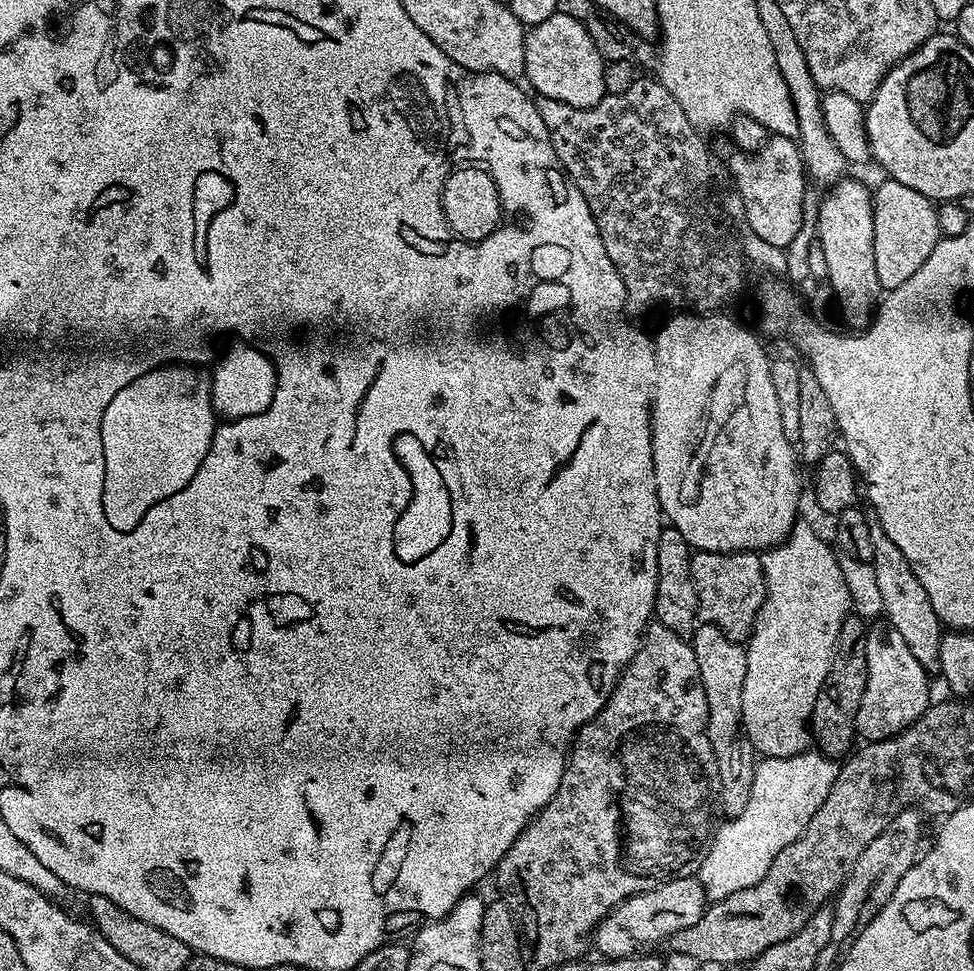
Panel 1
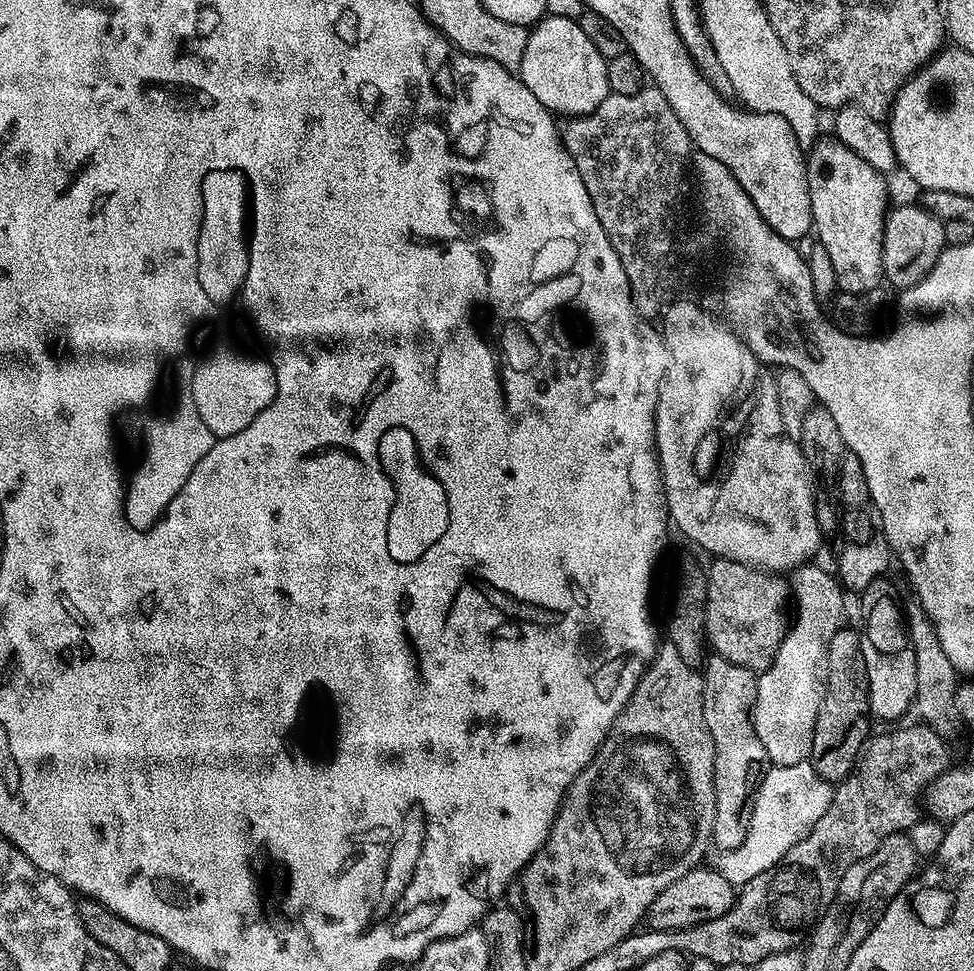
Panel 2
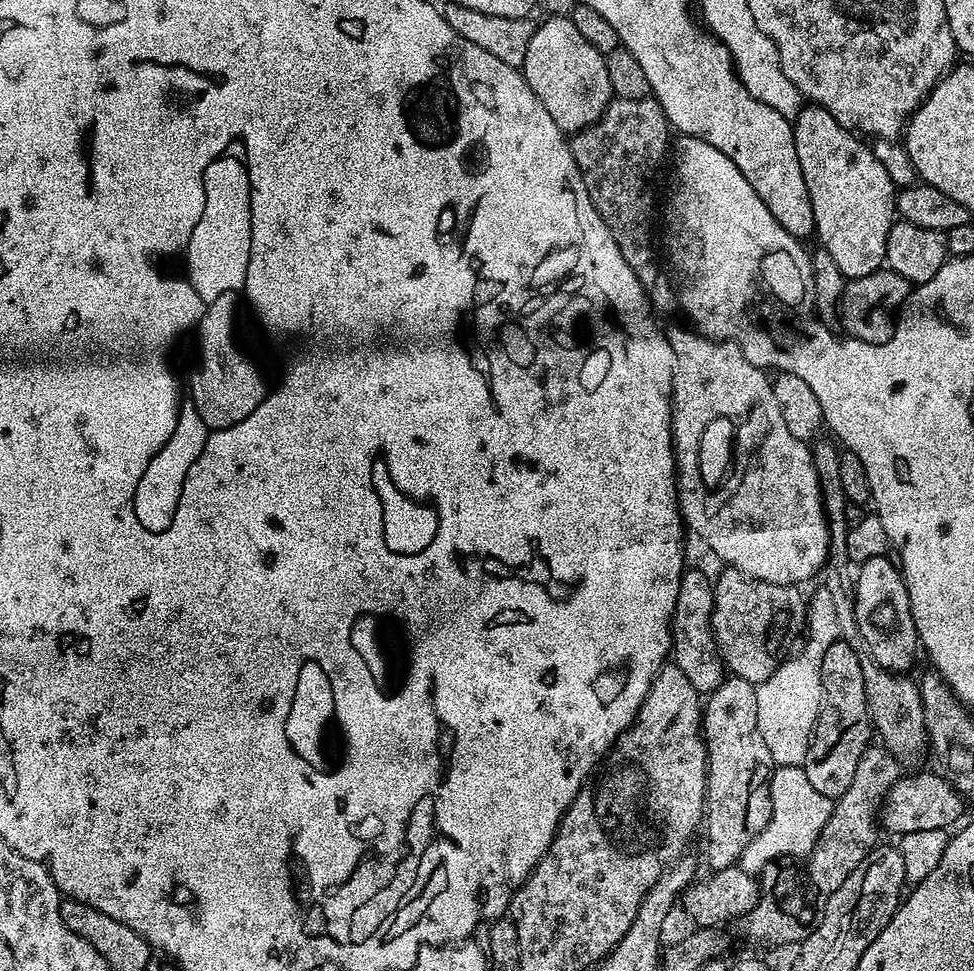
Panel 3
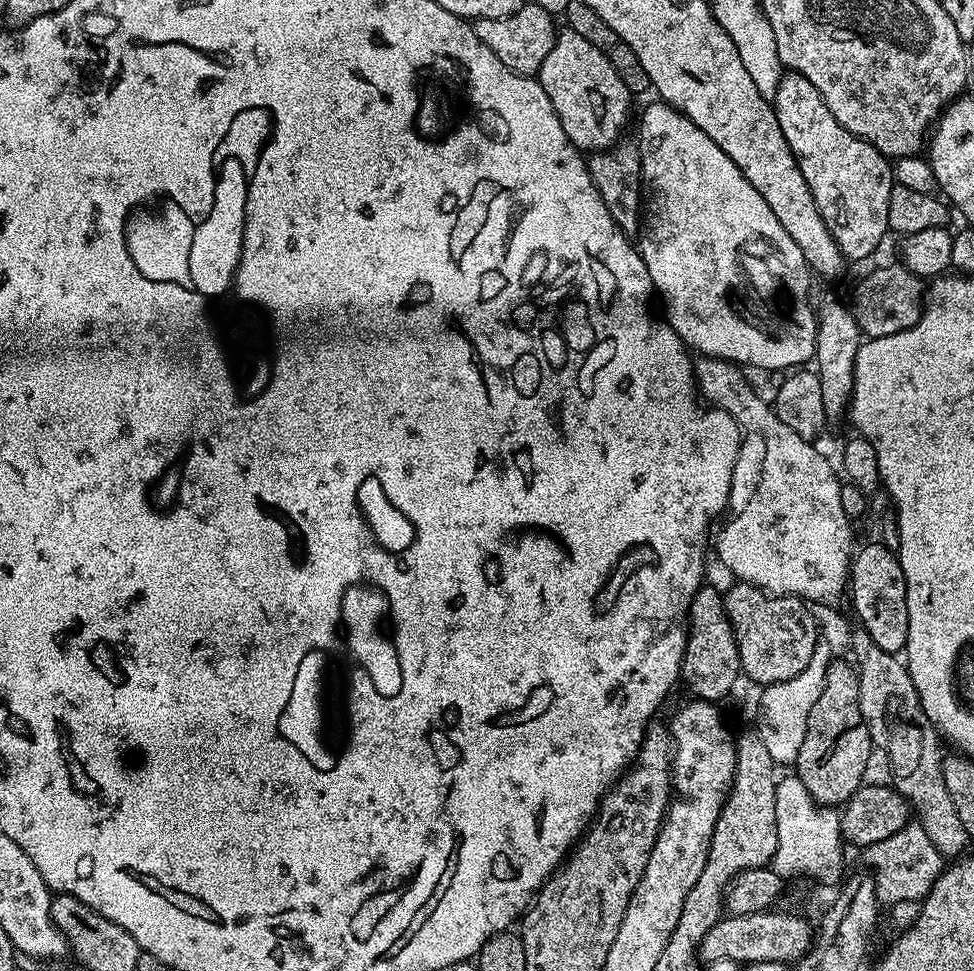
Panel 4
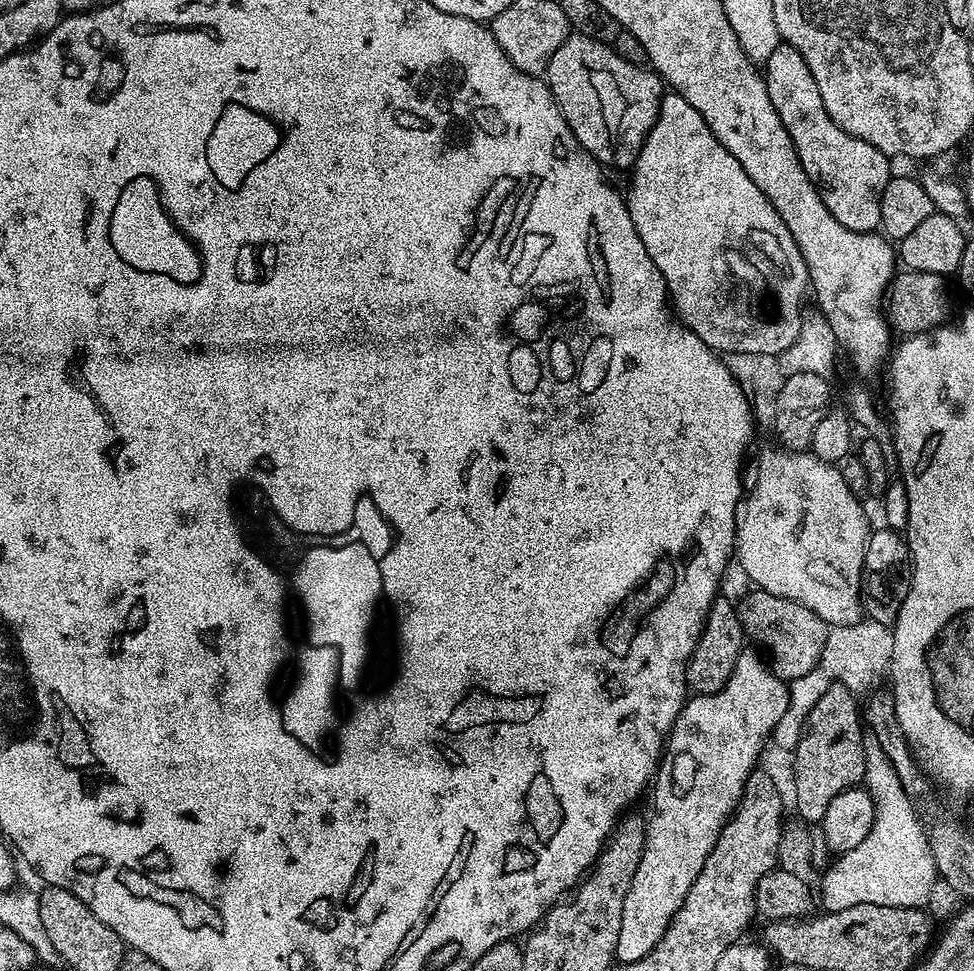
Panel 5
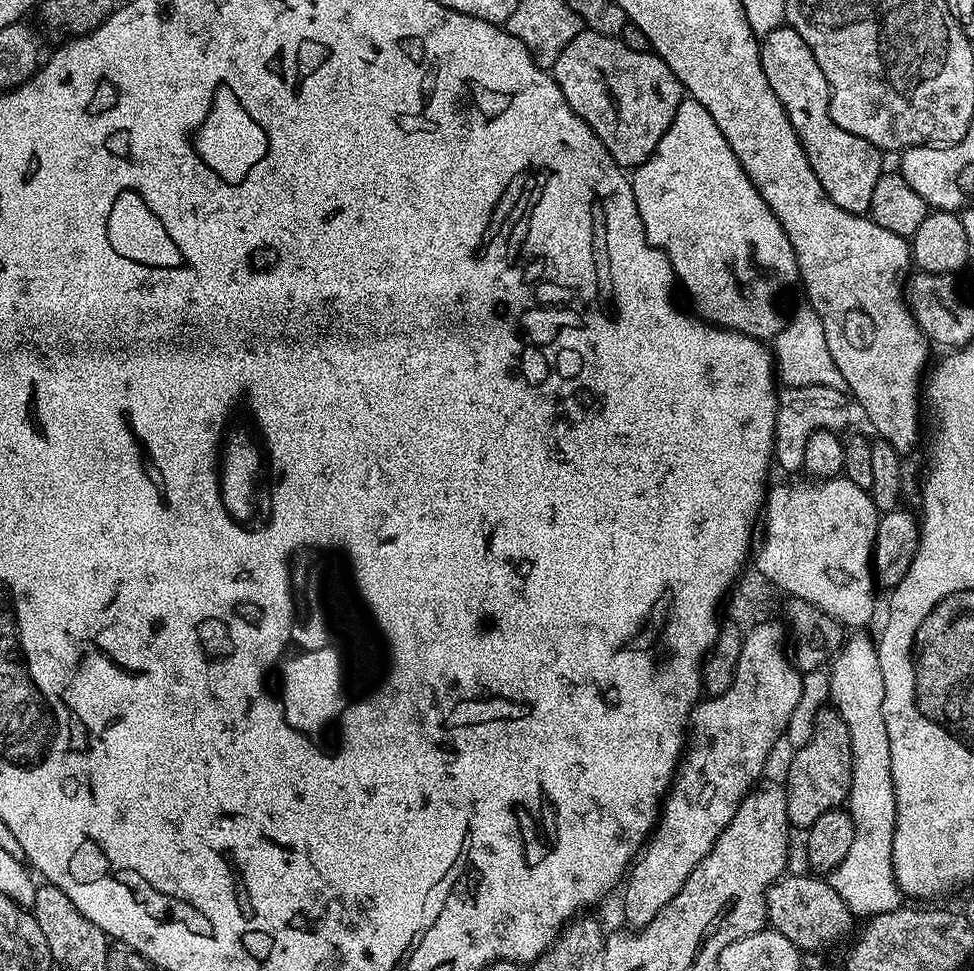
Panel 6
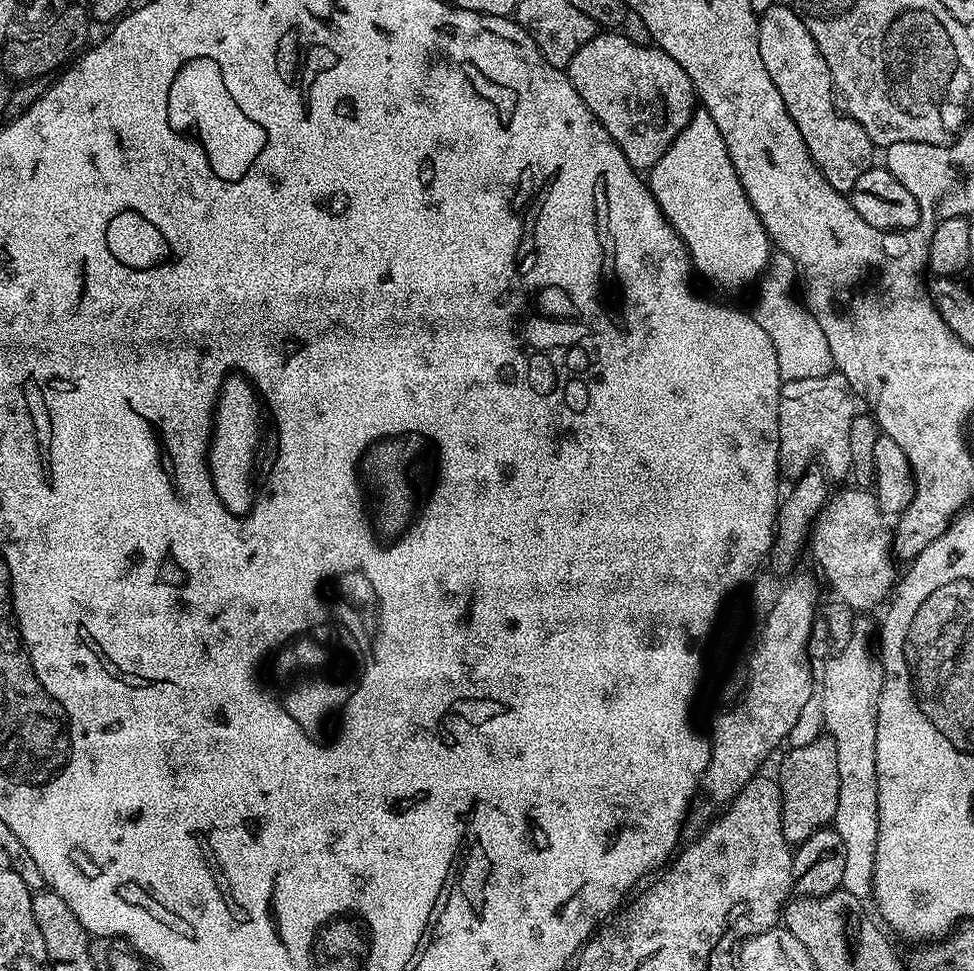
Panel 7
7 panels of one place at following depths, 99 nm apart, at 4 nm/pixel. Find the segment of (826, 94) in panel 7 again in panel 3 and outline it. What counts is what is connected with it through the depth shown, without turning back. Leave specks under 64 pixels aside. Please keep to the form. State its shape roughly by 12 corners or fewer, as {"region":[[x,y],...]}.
{"region":[[819,104],[792,133],[819,247],[886,264],[897,185]]}

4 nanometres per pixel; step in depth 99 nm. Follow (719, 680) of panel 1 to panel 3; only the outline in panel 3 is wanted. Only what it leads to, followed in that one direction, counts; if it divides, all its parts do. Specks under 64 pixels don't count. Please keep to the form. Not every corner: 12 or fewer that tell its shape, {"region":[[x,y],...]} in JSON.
{"region":[[756,685],[707,693],[709,869],[770,822],[774,765]]}

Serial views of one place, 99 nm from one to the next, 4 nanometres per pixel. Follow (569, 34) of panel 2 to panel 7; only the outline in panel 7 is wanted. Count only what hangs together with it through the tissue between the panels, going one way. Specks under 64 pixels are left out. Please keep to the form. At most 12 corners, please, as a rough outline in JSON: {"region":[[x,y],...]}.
{"region":[[601,31],[574,90],[637,170],[698,97],[670,54]]}

